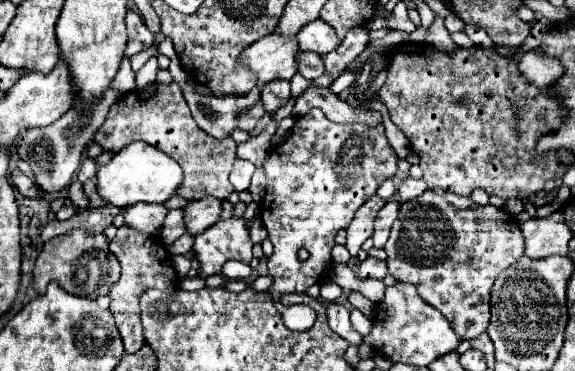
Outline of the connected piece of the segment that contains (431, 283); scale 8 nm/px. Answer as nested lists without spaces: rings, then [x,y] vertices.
[[[427,191],[415,201],[407,201],[401,205],[399,217],[391,227],[385,251],[389,273],[397,281],[413,283],[423,301],[427,301],[445,315],[459,339],[475,339],[489,325],[489,293],[495,277],[499,277],[503,269],[515,265],[515,261],[525,251],[525,243],[515,217],[509,215],[505,209],[491,203],[477,205],[471,197],[461,197],[455,193]]]

